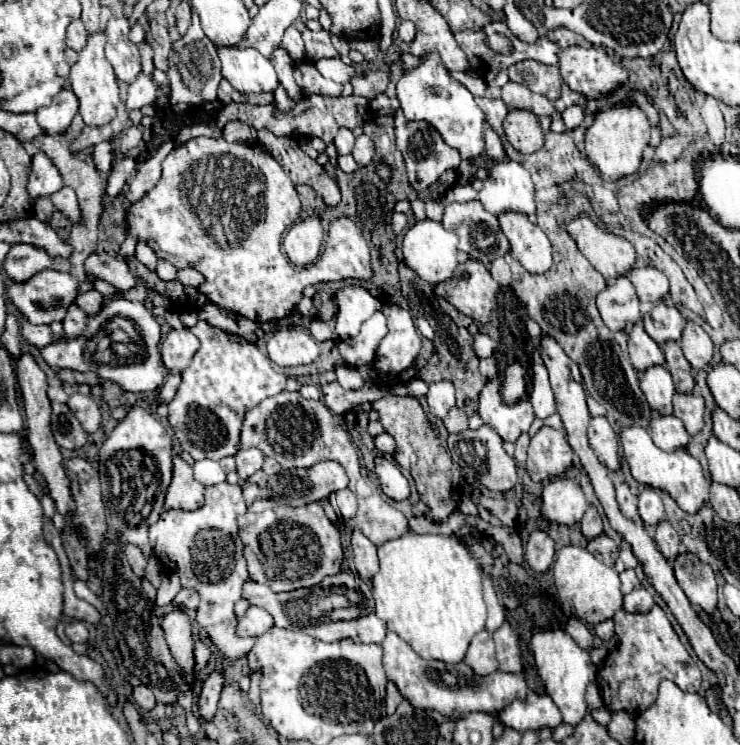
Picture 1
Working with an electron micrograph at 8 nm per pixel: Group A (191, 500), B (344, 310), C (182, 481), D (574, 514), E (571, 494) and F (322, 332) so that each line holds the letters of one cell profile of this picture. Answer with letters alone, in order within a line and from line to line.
A C
B
D E
F

